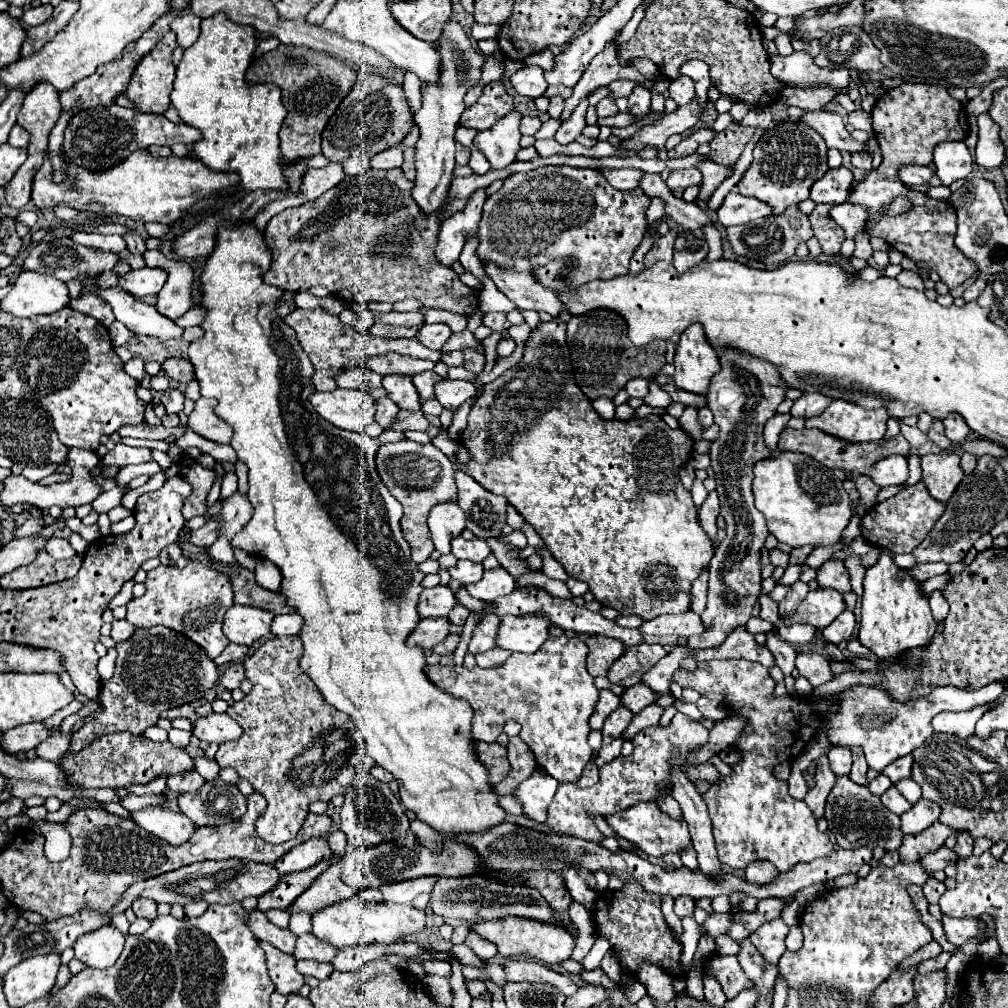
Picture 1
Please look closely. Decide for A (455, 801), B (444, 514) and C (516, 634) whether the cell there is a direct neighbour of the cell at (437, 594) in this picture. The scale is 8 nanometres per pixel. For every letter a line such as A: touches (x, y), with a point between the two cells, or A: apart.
A: touches (417, 604)
B: apart
C: apart

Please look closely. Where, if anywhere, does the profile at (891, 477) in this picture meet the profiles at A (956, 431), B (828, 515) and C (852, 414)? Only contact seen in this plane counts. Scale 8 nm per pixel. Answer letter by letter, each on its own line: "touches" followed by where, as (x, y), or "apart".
A: apart
B: apart
C: apart

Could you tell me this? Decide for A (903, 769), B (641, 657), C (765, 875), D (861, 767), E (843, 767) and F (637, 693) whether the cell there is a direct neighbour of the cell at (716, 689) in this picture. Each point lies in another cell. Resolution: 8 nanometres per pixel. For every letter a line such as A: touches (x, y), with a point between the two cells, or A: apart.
A: touches (893, 761)
B: apart
C: touches (762, 860)
D: touches (863, 754)
E: touches (841, 746)
F: apart

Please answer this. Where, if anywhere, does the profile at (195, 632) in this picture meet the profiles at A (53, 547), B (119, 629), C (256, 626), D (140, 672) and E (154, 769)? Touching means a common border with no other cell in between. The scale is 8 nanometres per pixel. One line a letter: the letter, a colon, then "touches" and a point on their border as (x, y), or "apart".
A: apart
B: touches (130, 623)
C: touches (222, 625)
D: touches (181, 635)
E: apart

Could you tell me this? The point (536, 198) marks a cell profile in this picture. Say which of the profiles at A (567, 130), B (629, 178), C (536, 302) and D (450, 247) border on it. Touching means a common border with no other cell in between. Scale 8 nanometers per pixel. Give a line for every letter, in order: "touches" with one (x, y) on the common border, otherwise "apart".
A: apart
B: touches (612, 185)
C: touches (505, 268)
D: touches (481, 215)

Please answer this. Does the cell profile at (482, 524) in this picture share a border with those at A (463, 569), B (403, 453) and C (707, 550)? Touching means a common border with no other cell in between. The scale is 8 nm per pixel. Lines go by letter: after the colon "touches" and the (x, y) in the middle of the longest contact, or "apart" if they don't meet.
A: apart
B: touches (455, 485)
C: touches (481, 485)

